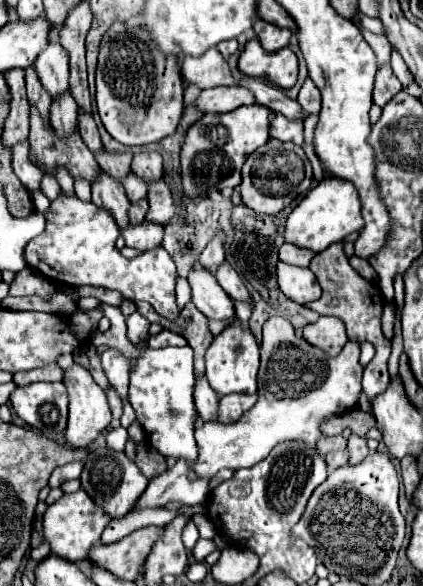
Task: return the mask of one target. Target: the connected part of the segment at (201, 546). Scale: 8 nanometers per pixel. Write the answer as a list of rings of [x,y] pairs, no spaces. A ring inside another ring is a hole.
[[[198,540],[196,542],[196,546],[194,546],[194,550],[192,550],[192,554],[194,554],[194,558],[198,560],[198,562],[202,562],[210,552],[214,552],[214,550],[218,550],[216,548],[216,544],[214,544],[214,540]]]

